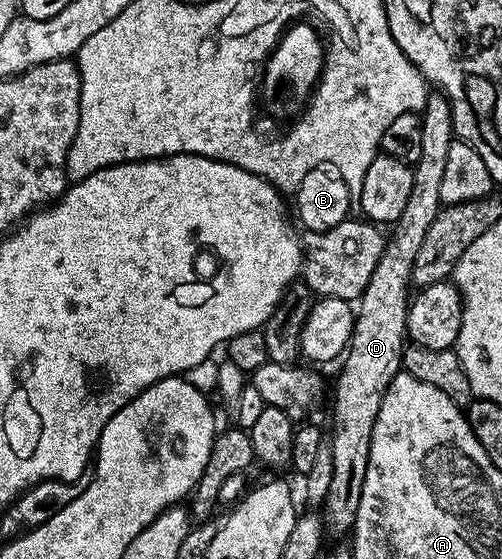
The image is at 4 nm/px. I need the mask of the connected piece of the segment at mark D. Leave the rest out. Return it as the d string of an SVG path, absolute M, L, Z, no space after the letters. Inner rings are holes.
M433 92L426 97L425 108L420 111L422 120L422 147L420 149L419 160L412 165L413 179L411 180L411 196L407 196L407 205L403 208L403 216L399 216L397 222L392 223L391 229L388 231L385 241L383 256L379 258L379 264L375 266L375 272L371 272L371 280L367 280L367 288L361 293L361 297L355 306L355 317L353 319L353 334L349 337L349 348L344 355L343 361L340 363L341 371L337 374L337 387L333 390L333 435L328 435L327 445L331 448L331 488L327 488L327 496L323 503L323 509L320 511L321 521L325 523L325 533L329 538L341 538L350 533L355 524L355 516L359 516L359 496L363 496L363 476L367 476L367 460L371 452L371 432L375 428L375 420L379 416L379 404L383 404L383 396L387 392L387 388L391 384L391 380L395 380L397 374L402 373L401 369L401 354L405 351L407 345L407 335L405 333L405 325L407 324L407 312L409 311L409 303L411 301L411 283L413 281L413 261L415 255L419 252L419 248L423 245L423 236L427 236L427 228L431 228L432 222L435 221L435 216L442 208L441 197L439 196L439 187L443 180L443 171L447 165L447 155L451 149L451 144L455 140L453 132L453 121L451 120L451 104L440 92Z

